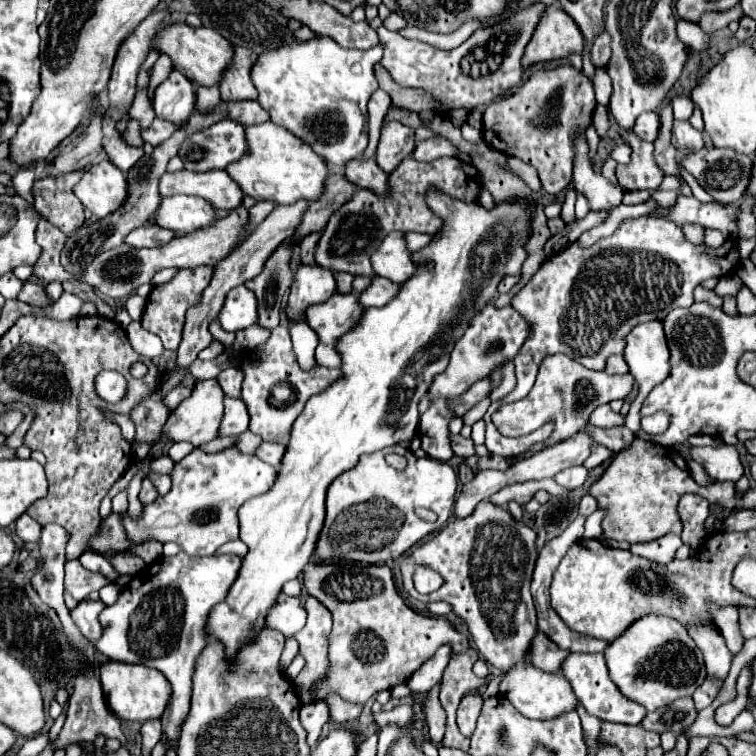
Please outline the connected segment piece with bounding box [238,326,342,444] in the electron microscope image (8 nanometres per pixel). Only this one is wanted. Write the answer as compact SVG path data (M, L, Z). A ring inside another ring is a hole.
M286 326L274 328L270 334L270 340L266 340L266 344L260 344L258 348L250 350L238 362L238 368L244 374L242 400L250 412L250 430L254 434L258 434L264 442L276 442L276 444L288 444L290 426L302 412L306 400L314 394L322 394L330 384L334 384L342 378L340 370L322 368L322 366L318 366L310 372L304 372L298 366Z

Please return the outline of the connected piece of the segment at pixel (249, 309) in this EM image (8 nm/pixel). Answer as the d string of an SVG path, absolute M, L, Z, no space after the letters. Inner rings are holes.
M232 288L226 294L224 306L218 312L218 322L226 332L236 332L256 324L256 298L254 294L244 288Z

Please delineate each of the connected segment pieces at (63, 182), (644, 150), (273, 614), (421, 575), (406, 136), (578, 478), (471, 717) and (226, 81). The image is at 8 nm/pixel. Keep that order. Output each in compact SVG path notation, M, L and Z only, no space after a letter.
M82 170L36 180L32 186L34 206L48 222L52 222L64 234L84 224L82 202L78 202L78 198L72 192L72 188L80 178Z
M628 132L632 146L632 160L626 166L616 166L618 182L624 190L658 190L662 184L662 170L654 160L654 146Z
M286 594L278 596L278 602L268 614L268 626L280 630L286 638L294 638L294 634L306 624L306 610L300 604L300 598L292 598Z
M416 566L414 586L418 592L422 594L431 593L439 589L442 584L444 584L444 580L436 570L432 570L428 566Z
M382 124L376 162L384 172L392 172L402 158L414 150L414 130L404 124Z
M574 466L574 468L568 468L568 470L562 470L558 472L558 476L554 476L554 480L564 486L564 488L578 488L586 482L588 478L588 470L584 466Z
M468 694L462 698L458 706L458 728L464 736L470 736L476 728L476 720L482 710L482 696L480 694Z
M232 46L234 48L234 60L226 72L222 72L222 84L220 94L222 100L256 100L258 92L250 80L250 66L252 66L252 52L250 48Z

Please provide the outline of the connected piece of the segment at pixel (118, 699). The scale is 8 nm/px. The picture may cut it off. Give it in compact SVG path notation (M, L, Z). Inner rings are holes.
M116 660L102 662L100 682L102 682L102 690L106 694L108 708L120 720L146 722L150 718L160 718L160 714L164 712L168 698L170 698L170 682L162 676L162 672L140 666L140 664L126 664L126 662L116 662Z

